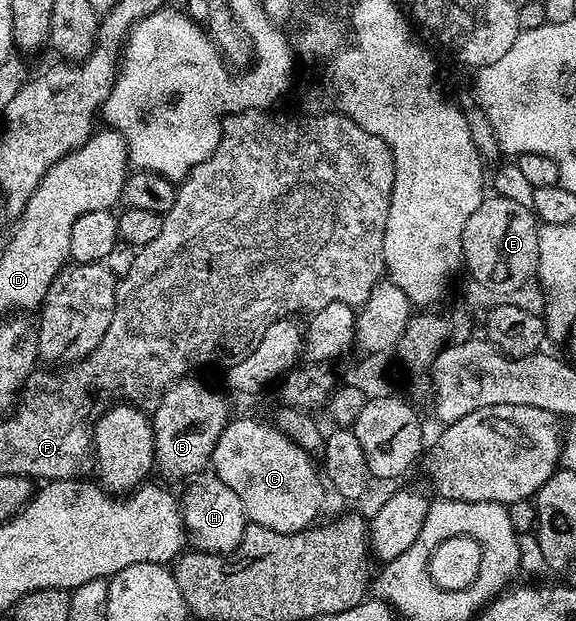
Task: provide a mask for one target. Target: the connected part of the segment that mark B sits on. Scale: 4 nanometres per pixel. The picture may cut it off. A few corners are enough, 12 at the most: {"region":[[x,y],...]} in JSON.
{"region":[[181,379],[151,414],[168,477],[207,466],[227,399]]}

